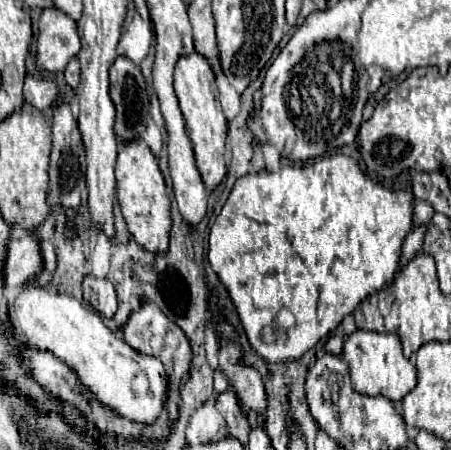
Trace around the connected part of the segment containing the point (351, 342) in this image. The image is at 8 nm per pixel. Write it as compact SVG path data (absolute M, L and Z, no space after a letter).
M355 330L343 346L341 358L347 362L351 372L351 382L357 392L367 396L385 396L399 404L417 386L417 368L411 360L403 356L401 342L397 334L379 334Z

